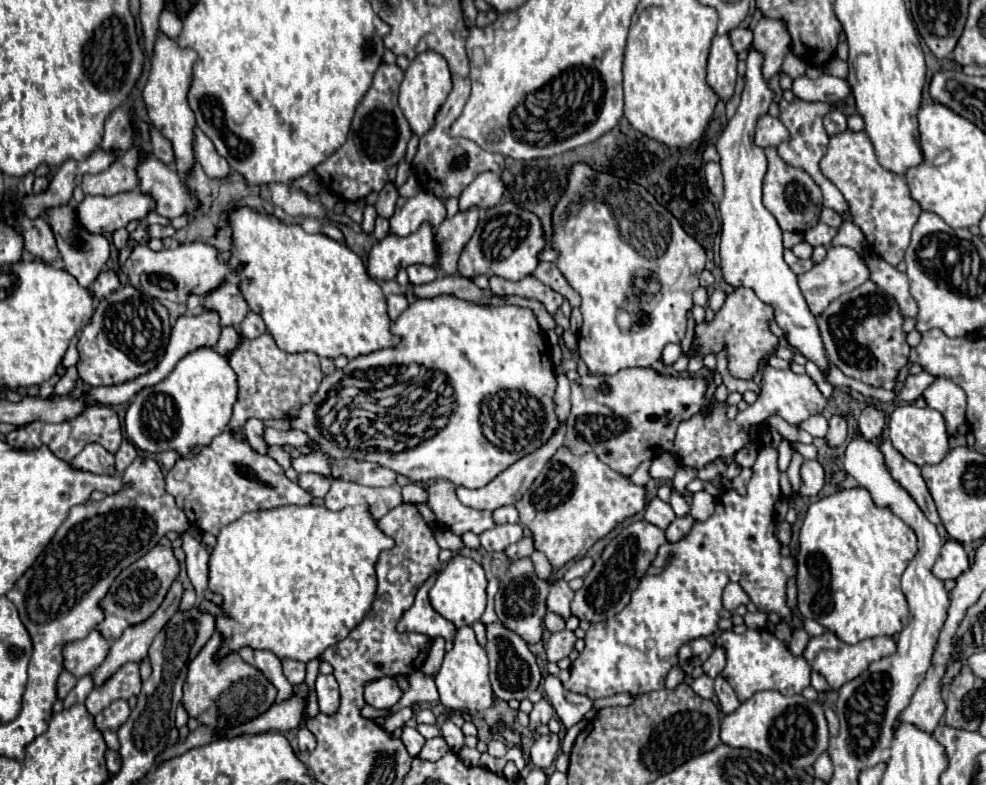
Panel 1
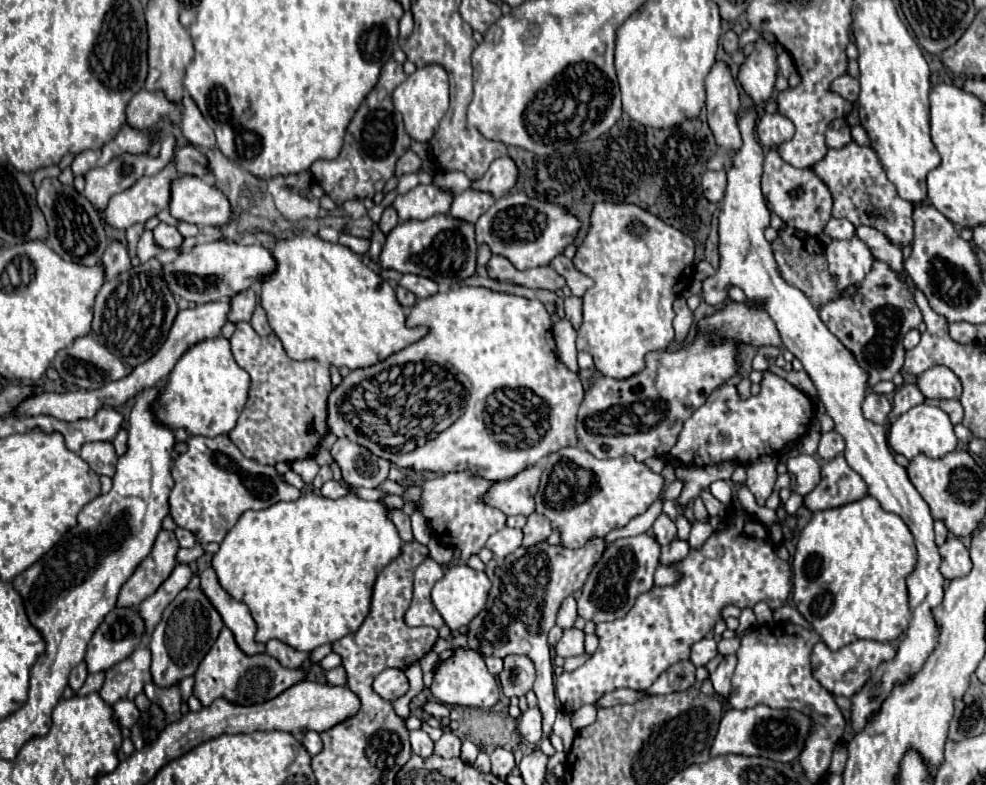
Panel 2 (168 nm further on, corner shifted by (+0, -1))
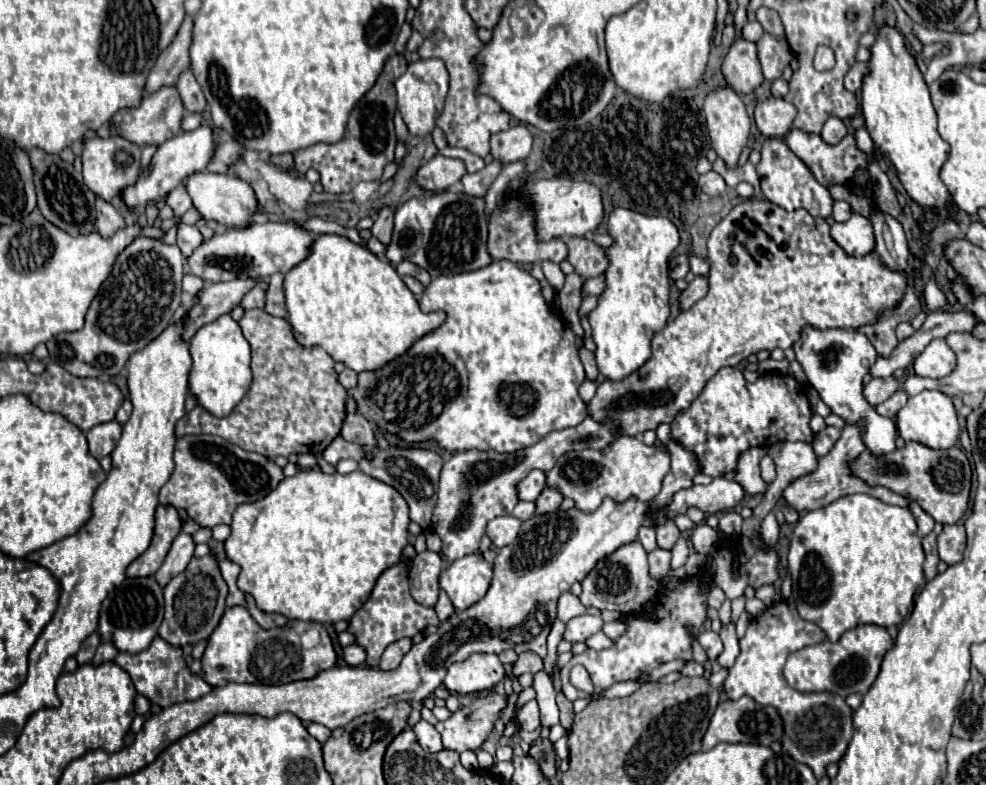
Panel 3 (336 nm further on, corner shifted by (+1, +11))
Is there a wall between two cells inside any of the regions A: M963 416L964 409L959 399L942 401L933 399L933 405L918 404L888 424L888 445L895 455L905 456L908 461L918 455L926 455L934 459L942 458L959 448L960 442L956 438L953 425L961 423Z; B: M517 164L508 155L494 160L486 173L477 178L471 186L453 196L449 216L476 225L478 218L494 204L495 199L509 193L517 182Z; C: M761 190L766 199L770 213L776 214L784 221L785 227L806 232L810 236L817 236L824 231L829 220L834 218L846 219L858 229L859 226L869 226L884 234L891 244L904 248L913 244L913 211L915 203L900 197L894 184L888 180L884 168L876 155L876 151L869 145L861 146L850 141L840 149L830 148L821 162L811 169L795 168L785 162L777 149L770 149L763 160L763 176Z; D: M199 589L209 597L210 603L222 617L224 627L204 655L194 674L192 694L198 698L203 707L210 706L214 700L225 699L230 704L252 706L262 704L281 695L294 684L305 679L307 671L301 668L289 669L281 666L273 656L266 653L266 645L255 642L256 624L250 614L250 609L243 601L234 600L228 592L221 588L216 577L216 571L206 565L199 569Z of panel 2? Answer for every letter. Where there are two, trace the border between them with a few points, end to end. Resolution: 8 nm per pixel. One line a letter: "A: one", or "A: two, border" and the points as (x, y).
A: two, border (932, 405), (937, 405), (953, 424)
B: two, border (469, 188), (486, 191), (494, 199)
C: two, border (811, 169), (831, 195), (832, 216)
D: two, border (224, 627), (231, 632), (235, 643), (247, 655), (265, 653)

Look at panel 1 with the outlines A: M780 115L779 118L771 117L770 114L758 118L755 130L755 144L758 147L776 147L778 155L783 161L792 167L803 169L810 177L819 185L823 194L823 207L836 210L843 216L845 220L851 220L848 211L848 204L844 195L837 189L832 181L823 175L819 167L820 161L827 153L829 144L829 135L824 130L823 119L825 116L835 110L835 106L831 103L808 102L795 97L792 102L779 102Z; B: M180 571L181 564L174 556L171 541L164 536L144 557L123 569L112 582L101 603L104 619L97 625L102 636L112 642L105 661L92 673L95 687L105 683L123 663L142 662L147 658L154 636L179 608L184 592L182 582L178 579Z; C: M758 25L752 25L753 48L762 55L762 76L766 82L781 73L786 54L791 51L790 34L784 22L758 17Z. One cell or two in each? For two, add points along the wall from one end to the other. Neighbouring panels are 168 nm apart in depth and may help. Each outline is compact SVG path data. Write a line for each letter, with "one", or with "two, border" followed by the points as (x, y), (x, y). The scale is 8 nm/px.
A: two, border (779, 118), (787, 129), (789, 136), (775, 146)
B: two, border (177, 578), (171, 583), (159, 605), (145, 619), (130, 624), (118, 638), (112, 641)
C: one

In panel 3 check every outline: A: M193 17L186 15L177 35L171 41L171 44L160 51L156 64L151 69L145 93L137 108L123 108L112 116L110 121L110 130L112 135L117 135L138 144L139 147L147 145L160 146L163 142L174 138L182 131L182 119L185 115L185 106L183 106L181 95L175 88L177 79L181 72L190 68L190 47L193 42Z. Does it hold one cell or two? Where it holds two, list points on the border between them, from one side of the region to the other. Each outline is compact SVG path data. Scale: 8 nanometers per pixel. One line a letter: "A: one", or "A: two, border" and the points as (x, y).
A: two, border (173, 85), (164, 85), (155, 91), (145, 92)

